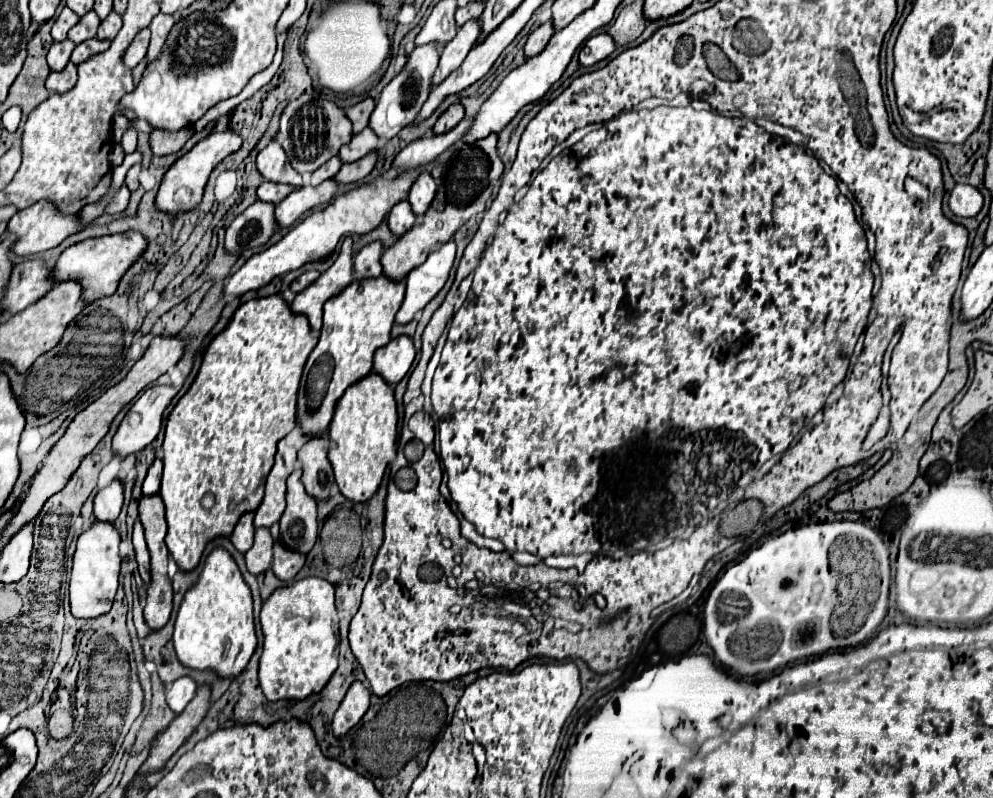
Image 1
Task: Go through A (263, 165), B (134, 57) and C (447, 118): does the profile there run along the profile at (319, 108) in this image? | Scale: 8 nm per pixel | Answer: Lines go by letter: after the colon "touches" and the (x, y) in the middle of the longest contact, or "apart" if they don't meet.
A: touches (287, 158)
B: apart
C: apart

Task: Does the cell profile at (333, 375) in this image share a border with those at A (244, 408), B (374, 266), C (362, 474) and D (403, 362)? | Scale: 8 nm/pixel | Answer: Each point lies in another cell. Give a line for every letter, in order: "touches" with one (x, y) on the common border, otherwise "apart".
A: touches (311, 350)
B: touches (367, 278)
C: touches (341, 397)
D: touches (375, 352)

